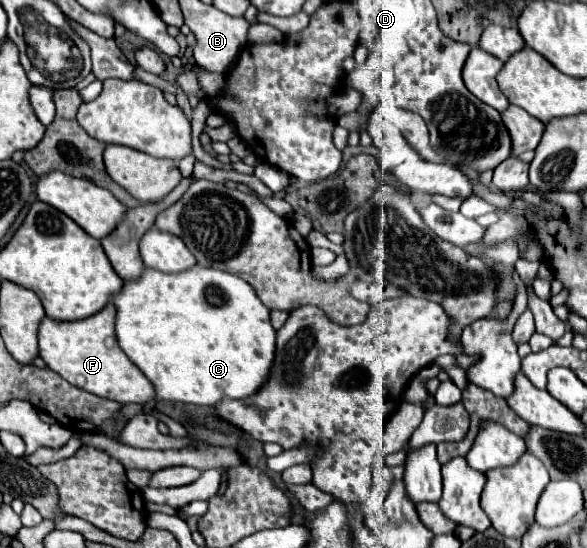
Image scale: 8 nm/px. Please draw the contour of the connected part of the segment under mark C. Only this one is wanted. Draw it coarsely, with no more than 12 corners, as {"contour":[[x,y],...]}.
{"contour":[[144,269],[112,301],[158,399],[268,383],[270,309],[240,277]]}

